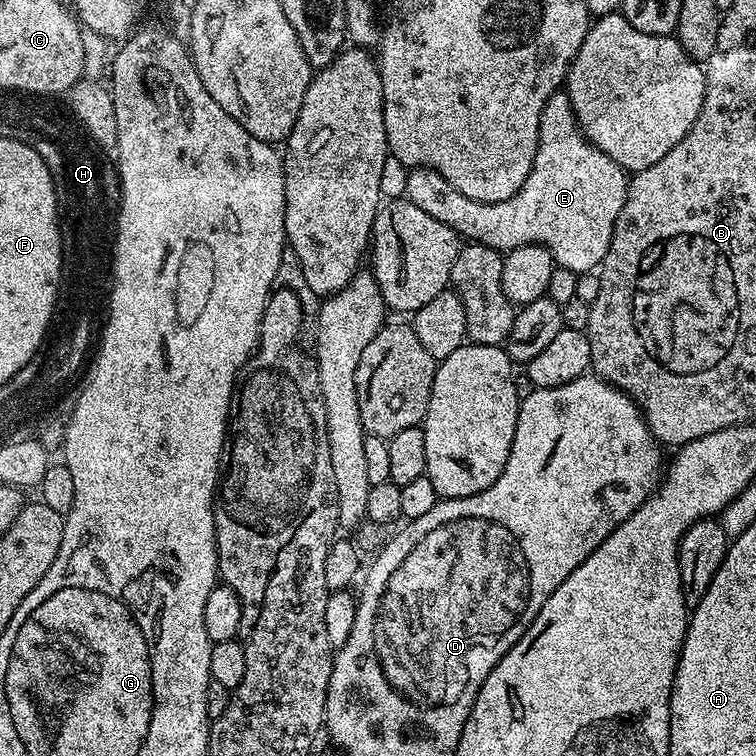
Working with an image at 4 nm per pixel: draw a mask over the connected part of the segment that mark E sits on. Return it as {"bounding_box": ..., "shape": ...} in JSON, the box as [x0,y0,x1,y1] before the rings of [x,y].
{"bounding_box":[403,90,629,273],"shape":[[[558,90],[546,98],[546,106],[542,106],[542,118],[538,122],[538,146],[534,154],[534,166],[530,174],[526,174],[526,182],[510,198],[502,202],[478,202],[474,198],[466,198],[442,174],[433,168],[414,168],[407,173],[408,181],[404,184],[403,195],[418,210],[426,210],[430,218],[438,218],[438,222],[446,222],[456,235],[468,242],[485,244],[491,248],[511,250],[527,244],[540,244],[550,250],[555,267],[574,270],[576,273],[590,272],[599,269],[606,258],[606,250],[610,250],[610,238],[614,234],[614,226],[618,222],[618,214],[622,214],[622,206],[628,197],[629,173],[624,171],[618,162],[614,162],[602,150],[598,150],[584,137],[584,133],[576,126],[576,115],[570,106],[567,91]]]}

